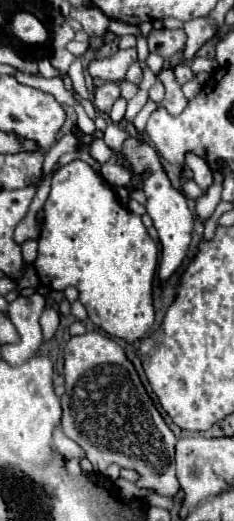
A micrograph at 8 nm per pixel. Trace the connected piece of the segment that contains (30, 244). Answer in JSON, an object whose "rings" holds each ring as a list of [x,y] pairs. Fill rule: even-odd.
{"rings":[[[29,239],[21,245],[22,255],[27,265],[31,265],[38,255],[38,240]]]}

